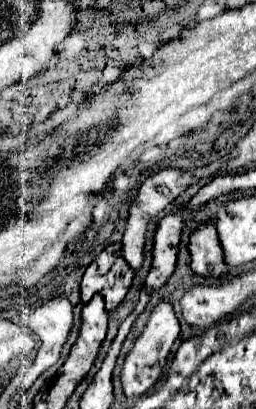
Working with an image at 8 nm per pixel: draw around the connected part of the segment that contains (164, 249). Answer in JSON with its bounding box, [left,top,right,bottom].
[144,214,182,290]

